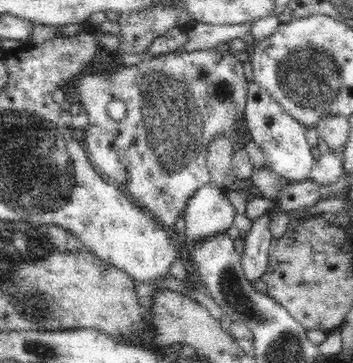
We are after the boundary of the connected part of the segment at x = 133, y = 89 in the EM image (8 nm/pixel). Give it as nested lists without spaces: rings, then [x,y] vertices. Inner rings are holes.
[[[216,48],[209,51],[174,51],[173,53],[164,53],[157,57],[147,57],[141,63],[121,67],[114,74],[112,72],[103,72],[101,74],[84,75],[78,83],[78,99],[80,99],[82,107],[88,112],[88,127],[84,131],[86,147],[88,151],[88,159],[91,160],[95,170],[107,180],[111,185],[118,186],[128,198],[137,206],[144,208],[148,214],[156,217],[158,221],[162,221],[164,225],[172,227],[179,215],[184,215],[185,207],[188,199],[190,199],[196,191],[201,187],[208,185],[210,182],[209,169],[207,168],[207,150],[213,139],[220,134],[226,134],[235,141],[235,150],[244,149],[244,145],[250,141],[246,134],[237,132],[236,123],[244,121],[245,103],[248,94],[248,85],[245,74],[244,65],[235,59],[233,55],[226,52],[220,52]],[[113,99],[120,99],[126,106],[124,121],[117,122],[108,115],[108,103]]]

